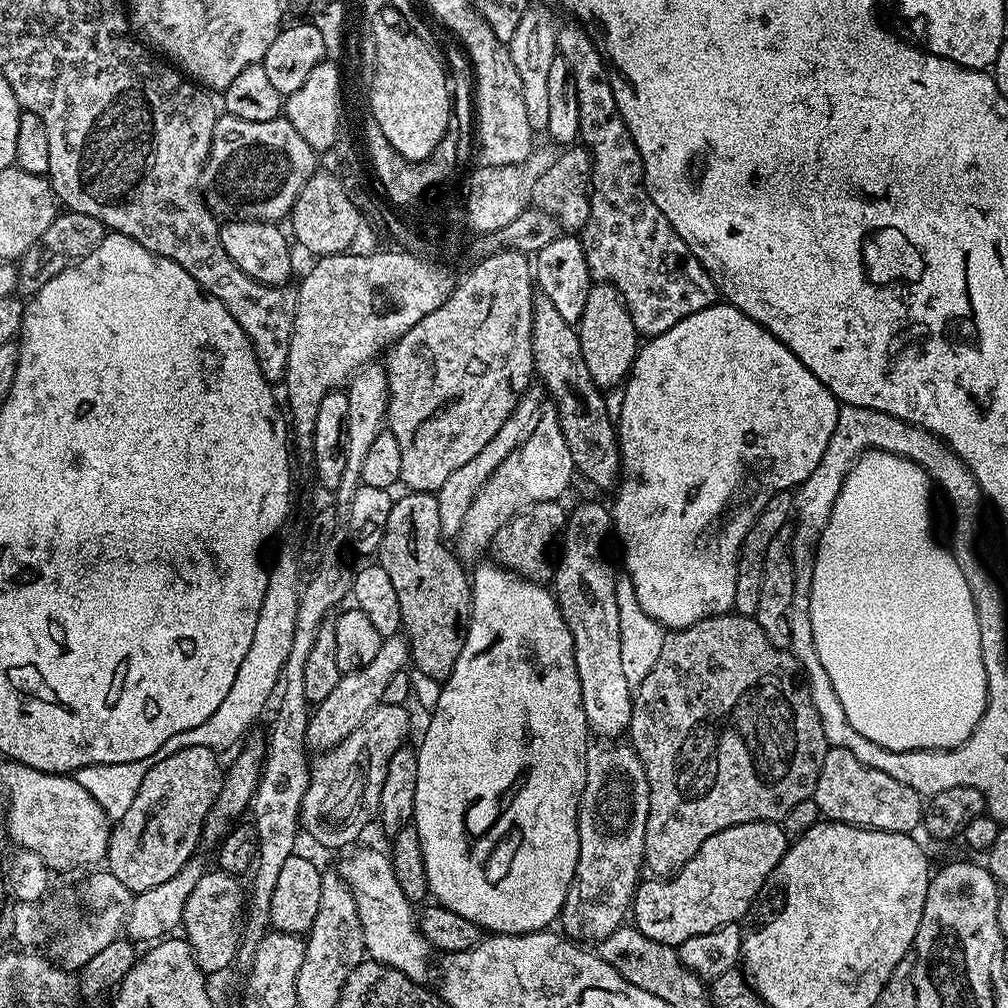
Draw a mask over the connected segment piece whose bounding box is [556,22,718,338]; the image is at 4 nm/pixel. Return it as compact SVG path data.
M568 22L572 24L560 24L556 33L556 47L558 55L566 62L566 66L570 66L570 74L574 82L574 90L578 94L578 126L580 134L578 137L579 143L587 148L592 155L592 183L590 185L590 214L588 221L584 223L582 229L582 239L584 242L584 253L586 254L586 262L588 269L592 275L593 281L601 284L613 284L618 290L620 299L623 300L626 310L630 314L630 318L634 322L637 333L641 337L651 338L662 334L666 330L670 330L670 326L674 326L678 322L682 322L682 318L686 318L690 314L698 314L698 310L706 310L711 304L717 303L718 289L716 283L708 276L708 271L700 264L699 258L691 252L686 246L686 242L680 235L672 229L670 222L666 222L666 218L662 214L662 210L658 210L658 206L654 206L654 202L648 197L648 191L644 188L644 167L642 166L642 158L638 154L638 146L634 146L634 138L630 134L630 130L626 126L626 122L622 118L622 114L618 110L618 106L614 102L614 90L610 86L610 71L607 64L604 63L604 56L596 48L596 41L579 23Z

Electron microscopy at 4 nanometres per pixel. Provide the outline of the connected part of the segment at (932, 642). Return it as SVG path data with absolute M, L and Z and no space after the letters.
M879 450L865 452L846 474L820 535L820 541L816 544L814 578L810 586L810 622L814 646L818 650L818 658L822 658L822 666L826 666L826 674L830 674L830 682L834 682L834 694L838 694L838 702L842 702L842 710L846 710L850 726L854 726L858 734L870 738L870 742L878 742L878 746L886 746L886 750L899 752L913 752L923 748L943 750L962 746L962 742L966 742L974 734L988 705L984 640L982 635L980 636L982 618L976 613L976 603L970 594L970 586L955 556L932 537L932 492L934 493L932 481L913 460Z

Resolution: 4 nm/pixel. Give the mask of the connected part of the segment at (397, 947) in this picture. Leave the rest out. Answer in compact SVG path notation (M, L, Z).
M357 847L352 851L338 865L338 871L346 886L350 886L350 894L354 894L354 906L358 906L365 953L375 963L390 966L414 981L427 981L430 945L420 932L414 905L402 894L398 878L394 878L391 859L378 850Z

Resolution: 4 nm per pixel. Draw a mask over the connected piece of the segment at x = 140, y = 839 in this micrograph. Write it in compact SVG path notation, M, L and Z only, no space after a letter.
M190 746L178 750L158 762L142 778L130 810L115 821L108 843L106 870L132 893L145 892L153 886L162 886L201 847L203 823L222 789L225 769L215 751L206 746Z

